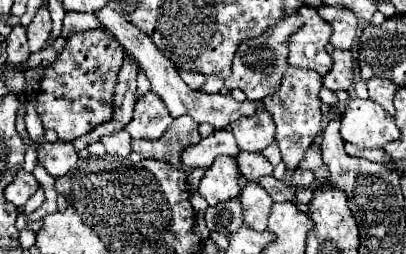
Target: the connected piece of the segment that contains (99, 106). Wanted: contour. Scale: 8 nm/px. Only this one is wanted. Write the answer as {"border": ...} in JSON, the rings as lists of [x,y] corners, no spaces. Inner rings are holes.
{"border":[[[88,29],[68,37],[60,57],[44,67],[36,93],[36,111],[44,129],[54,129],[60,141],[72,141],[112,117],[112,93],[122,65],[124,47],[102,29]]]}

